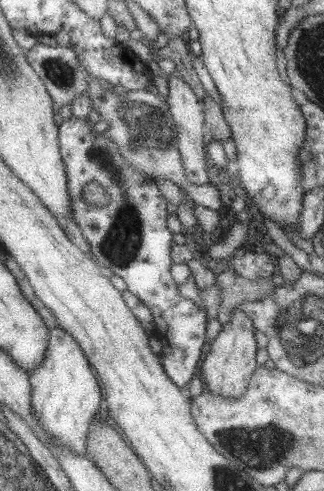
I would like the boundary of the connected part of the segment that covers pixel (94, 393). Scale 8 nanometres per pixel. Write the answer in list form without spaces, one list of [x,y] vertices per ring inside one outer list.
[[[58,325],[50,331],[45,359],[31,374],[33,414],[55,445],[67,447],[80,457],[87,456],[87,433],[102,399],[100,388],[91,364],[77,340]]]

